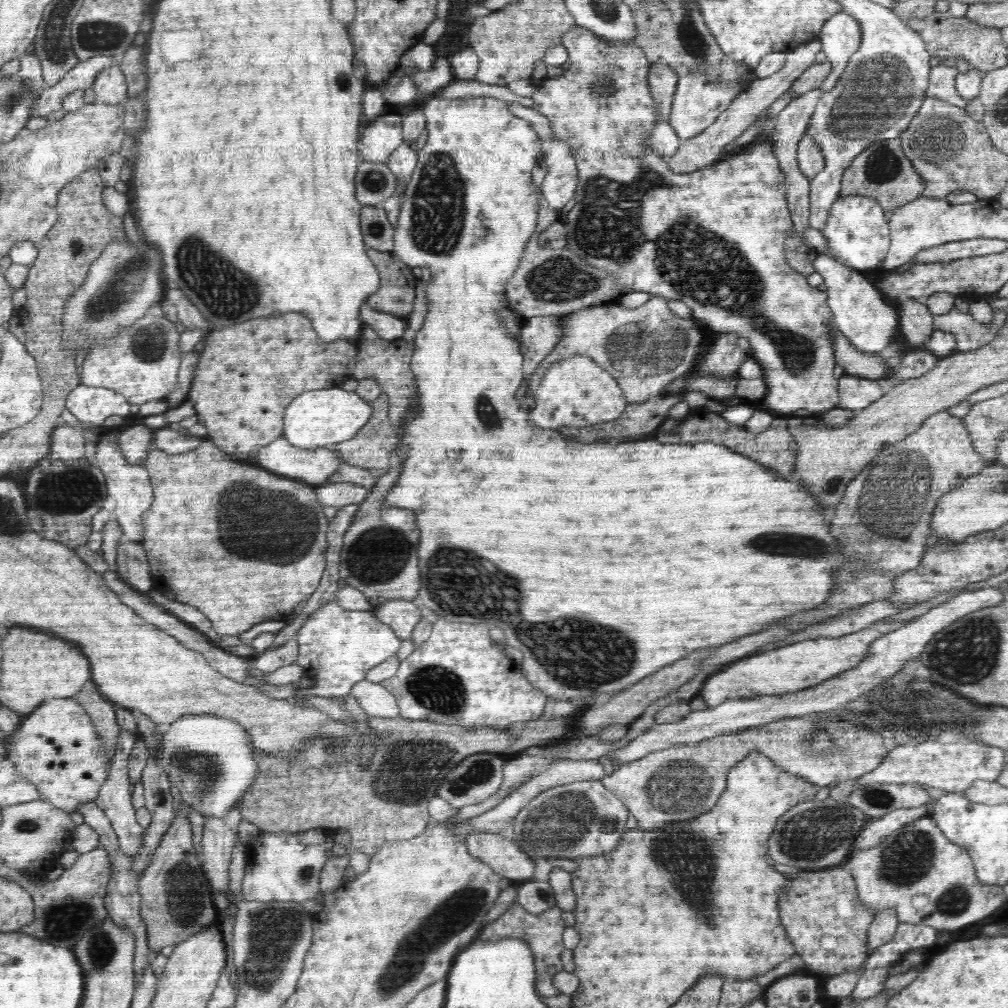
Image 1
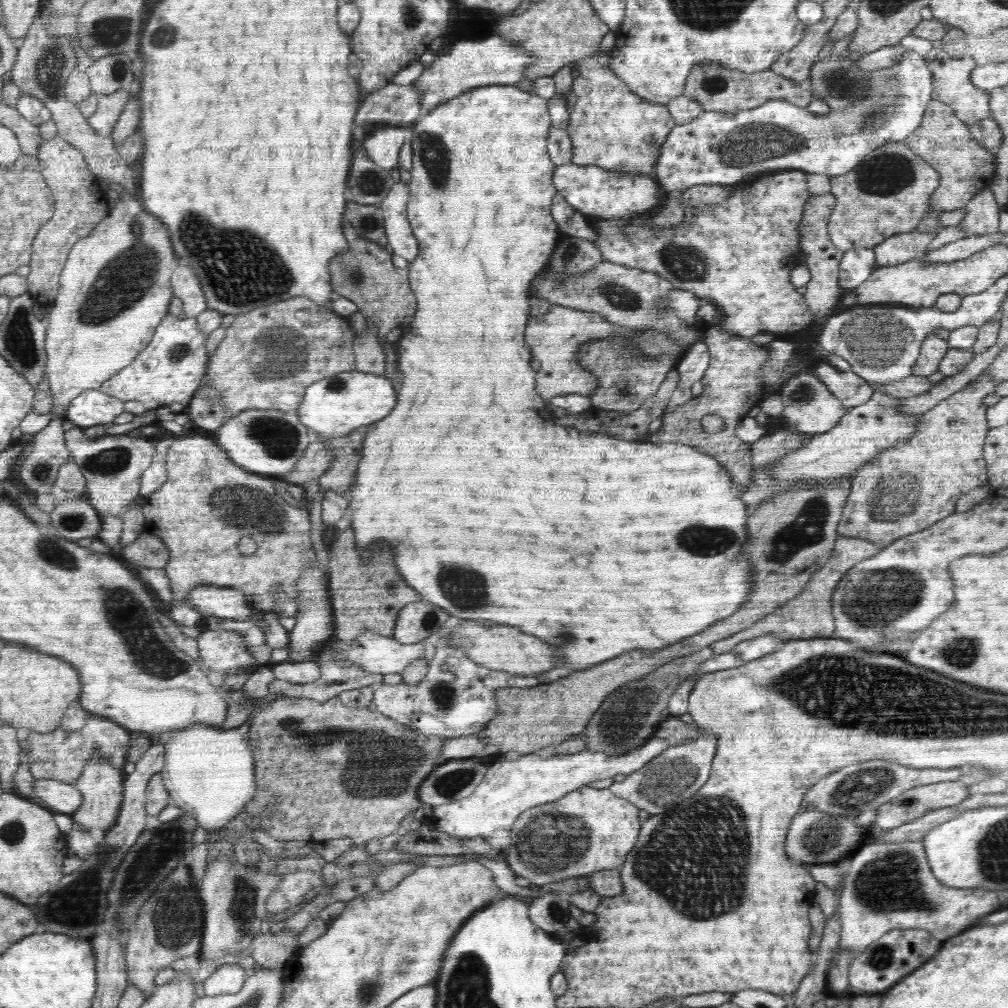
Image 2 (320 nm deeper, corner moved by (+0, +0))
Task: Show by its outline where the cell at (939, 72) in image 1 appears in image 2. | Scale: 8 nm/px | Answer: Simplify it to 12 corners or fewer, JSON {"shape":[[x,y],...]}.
{"shape":[[941,48],[928,65],[934,99],[968,125],[992,118],[989,91],[970,82],[972,57]]}

